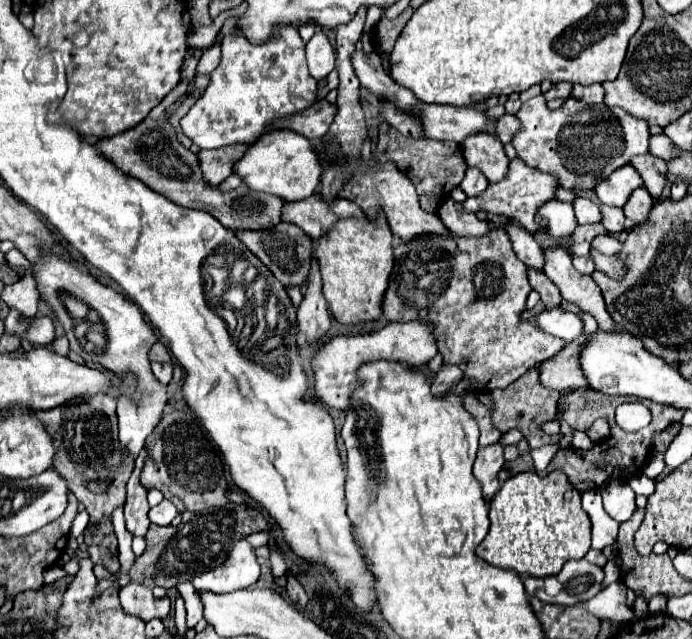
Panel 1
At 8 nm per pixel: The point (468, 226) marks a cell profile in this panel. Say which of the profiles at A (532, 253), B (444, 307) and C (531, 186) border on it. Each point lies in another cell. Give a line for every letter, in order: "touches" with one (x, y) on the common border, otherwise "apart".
A: apart
B: touches (472, 236)
C: touches (465, 211)

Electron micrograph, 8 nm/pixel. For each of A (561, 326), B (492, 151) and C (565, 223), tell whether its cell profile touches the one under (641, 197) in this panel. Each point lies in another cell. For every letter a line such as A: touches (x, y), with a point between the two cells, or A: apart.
A: apart
B: apart
C: apart

